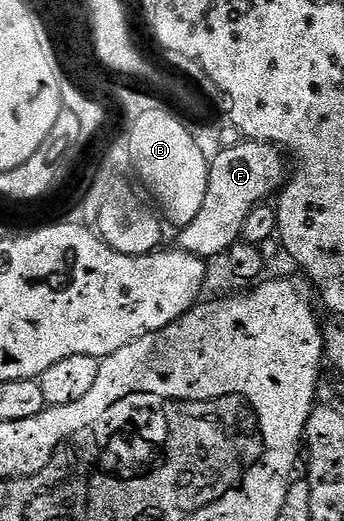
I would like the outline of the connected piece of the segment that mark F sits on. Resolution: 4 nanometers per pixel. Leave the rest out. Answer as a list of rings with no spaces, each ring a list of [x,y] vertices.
[[[240,140],[237,146],[230,145],[221,150],[208,168],[208,187],[206,200],[202,200],[202,208],[198,216],[190,220],[179,231],[179,249],[205,260],[227,255],[233,245],[238,242],[242,232],[242,224],[246,216],[255,206],[267,203],[268,198],[277,193],[286,181],[284,162],[281,151],[275,145],[266,142]]]

